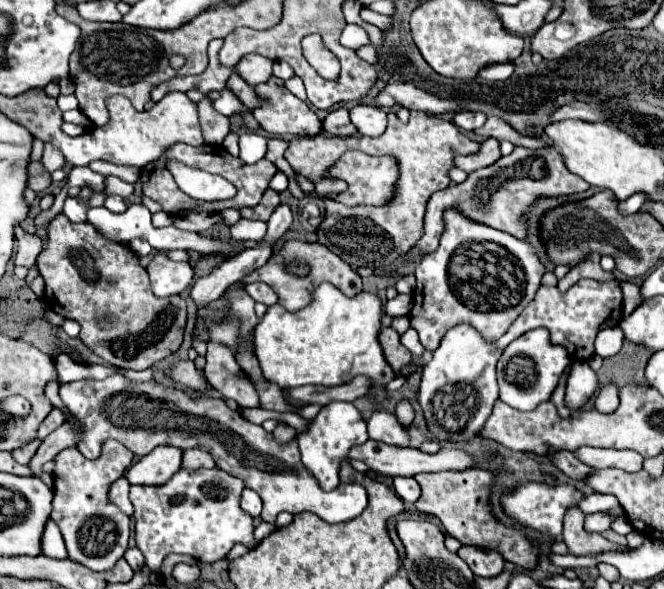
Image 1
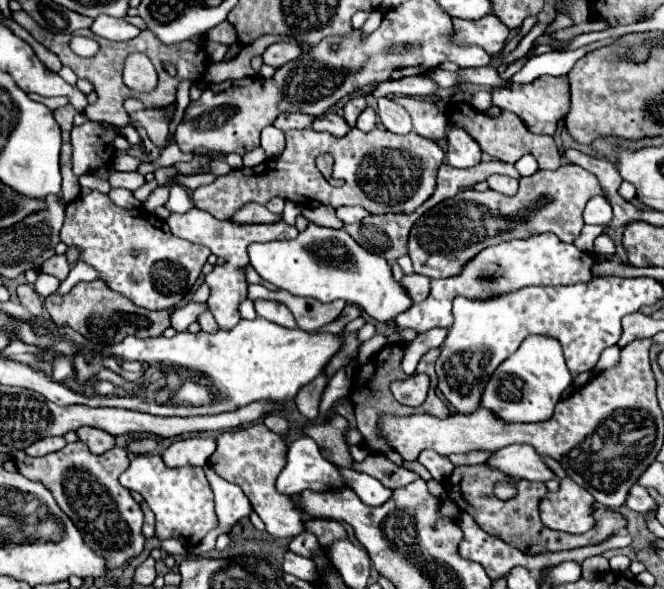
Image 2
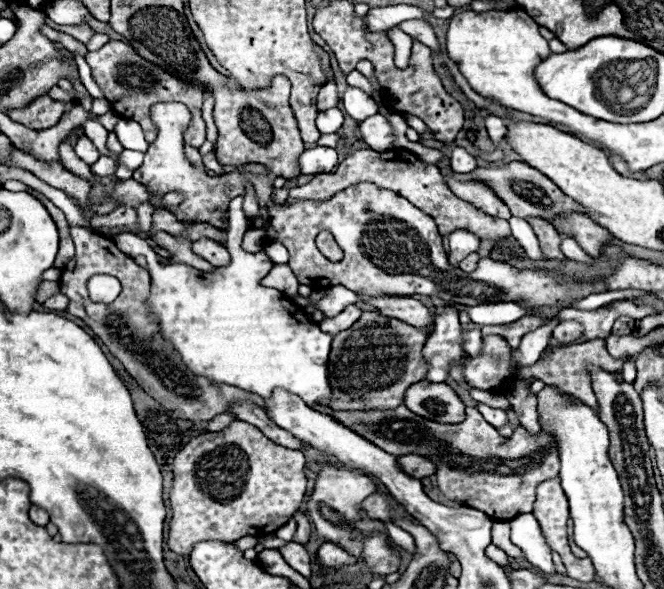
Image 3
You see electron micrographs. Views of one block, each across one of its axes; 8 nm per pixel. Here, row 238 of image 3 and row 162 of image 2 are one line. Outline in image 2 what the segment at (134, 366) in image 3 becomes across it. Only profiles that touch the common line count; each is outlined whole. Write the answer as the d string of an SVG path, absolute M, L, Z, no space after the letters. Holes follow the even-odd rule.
M84 122L72 130L74 148L74 174L92 174L102 166L108 166L114 158L114 138L118 136L116 126L100 122Z

